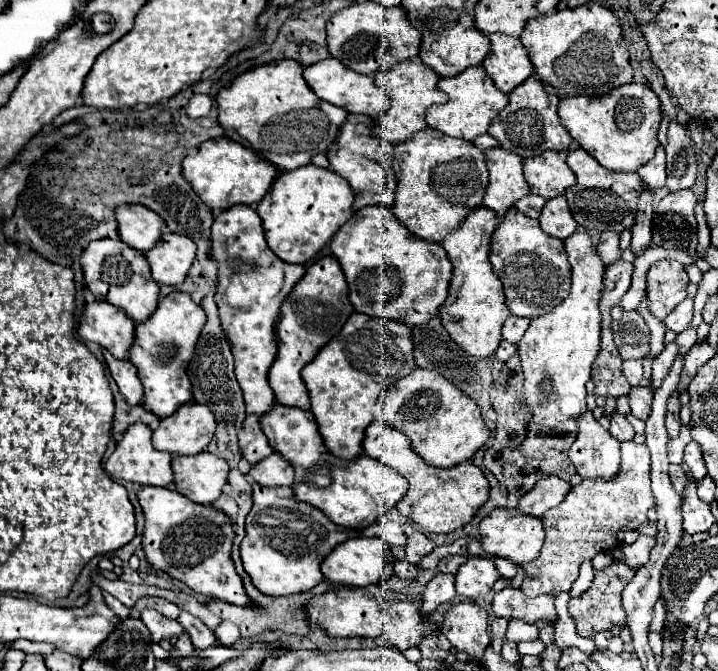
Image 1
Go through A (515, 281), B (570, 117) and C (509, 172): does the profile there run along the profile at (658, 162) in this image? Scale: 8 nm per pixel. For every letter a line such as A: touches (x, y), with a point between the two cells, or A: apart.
A: apart
B: touches (649, 159)
C: apart

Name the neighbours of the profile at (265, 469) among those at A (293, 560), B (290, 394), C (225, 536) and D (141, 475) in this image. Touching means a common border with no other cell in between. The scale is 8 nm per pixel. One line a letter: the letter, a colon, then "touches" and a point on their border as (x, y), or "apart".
A: touches (270, 486)
B: apart
C: apart
D: apart

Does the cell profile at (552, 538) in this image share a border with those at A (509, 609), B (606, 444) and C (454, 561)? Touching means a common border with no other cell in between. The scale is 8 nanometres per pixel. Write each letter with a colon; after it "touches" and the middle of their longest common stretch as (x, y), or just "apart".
A: touches (535, 596)
B: touches (615, 473)
C: apart

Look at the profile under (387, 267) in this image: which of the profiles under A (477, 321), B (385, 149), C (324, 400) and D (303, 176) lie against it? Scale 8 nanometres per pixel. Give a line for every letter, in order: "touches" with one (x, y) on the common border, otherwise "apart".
A: touches (450, 275)
B: touches (374, 204)
C: touches (384, 318)
D: touches (339, 228)

